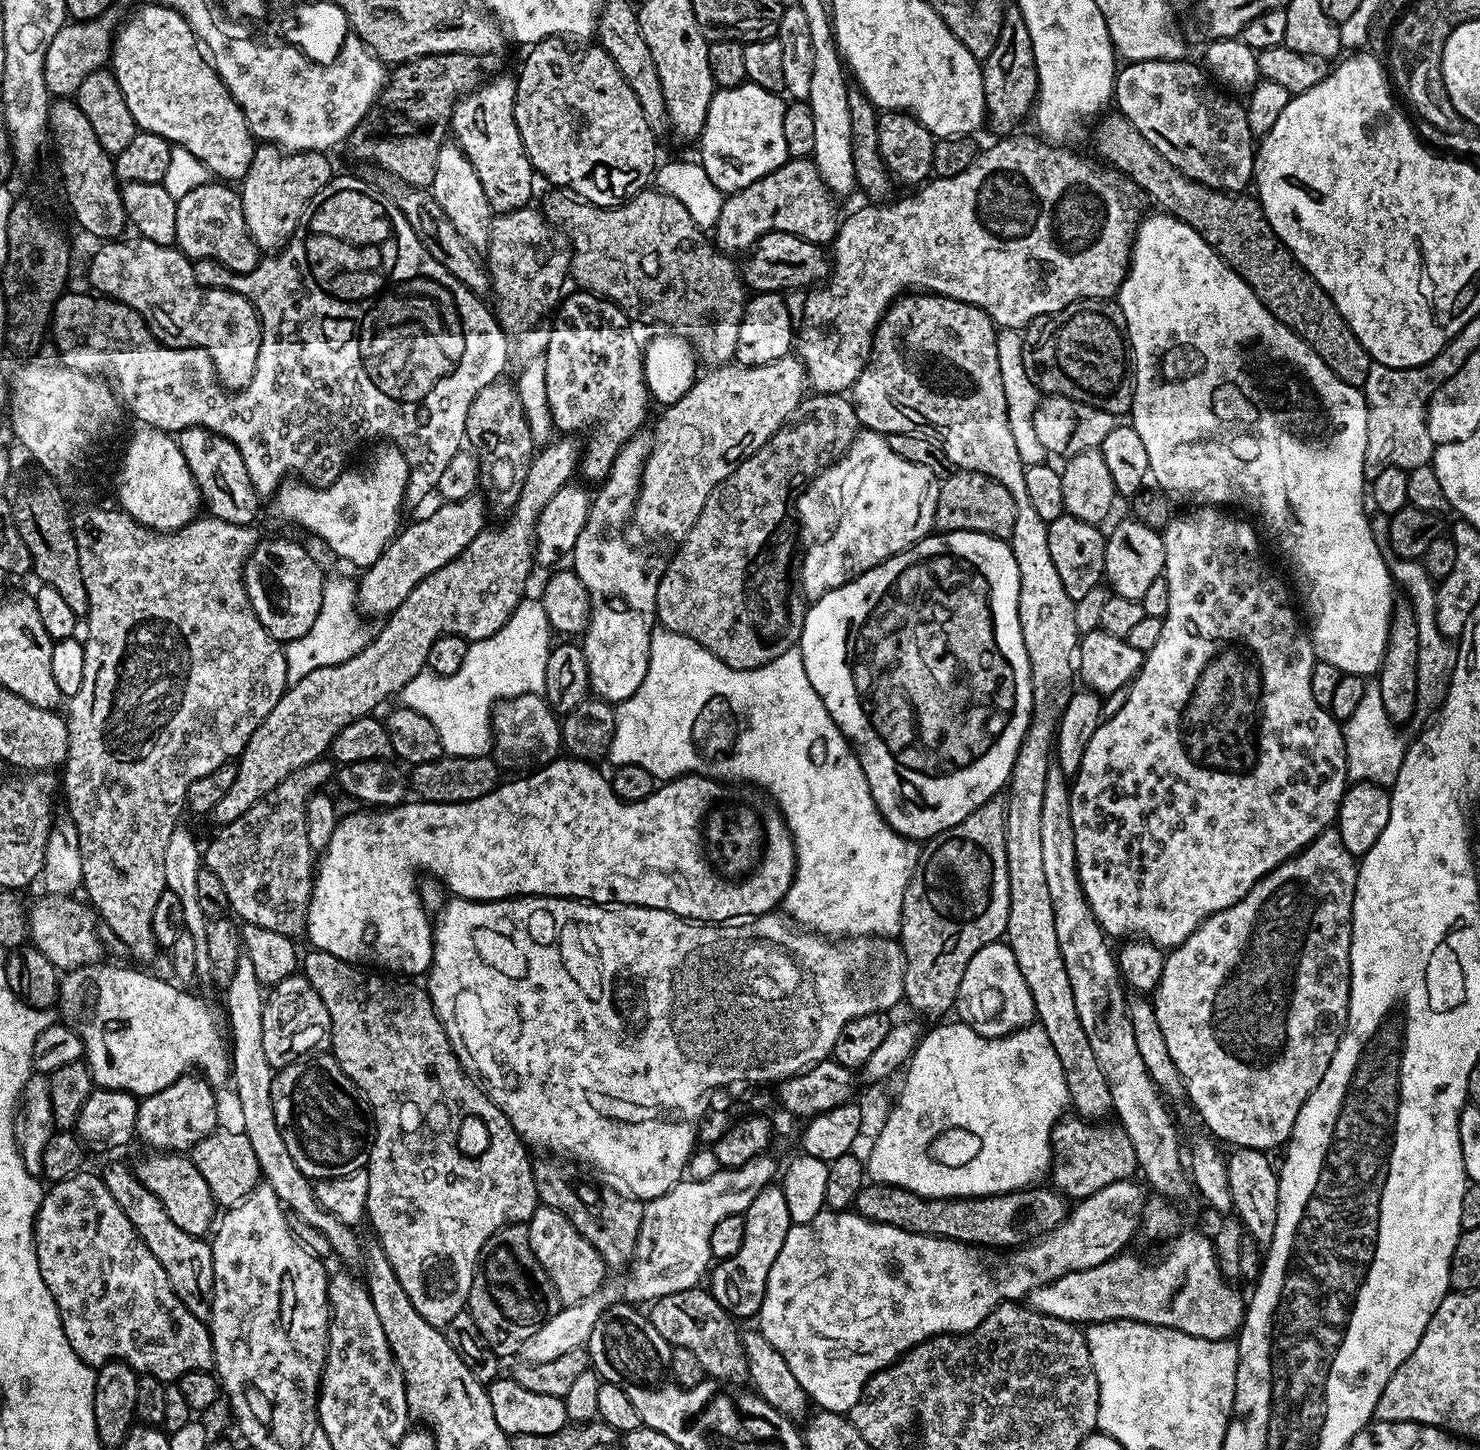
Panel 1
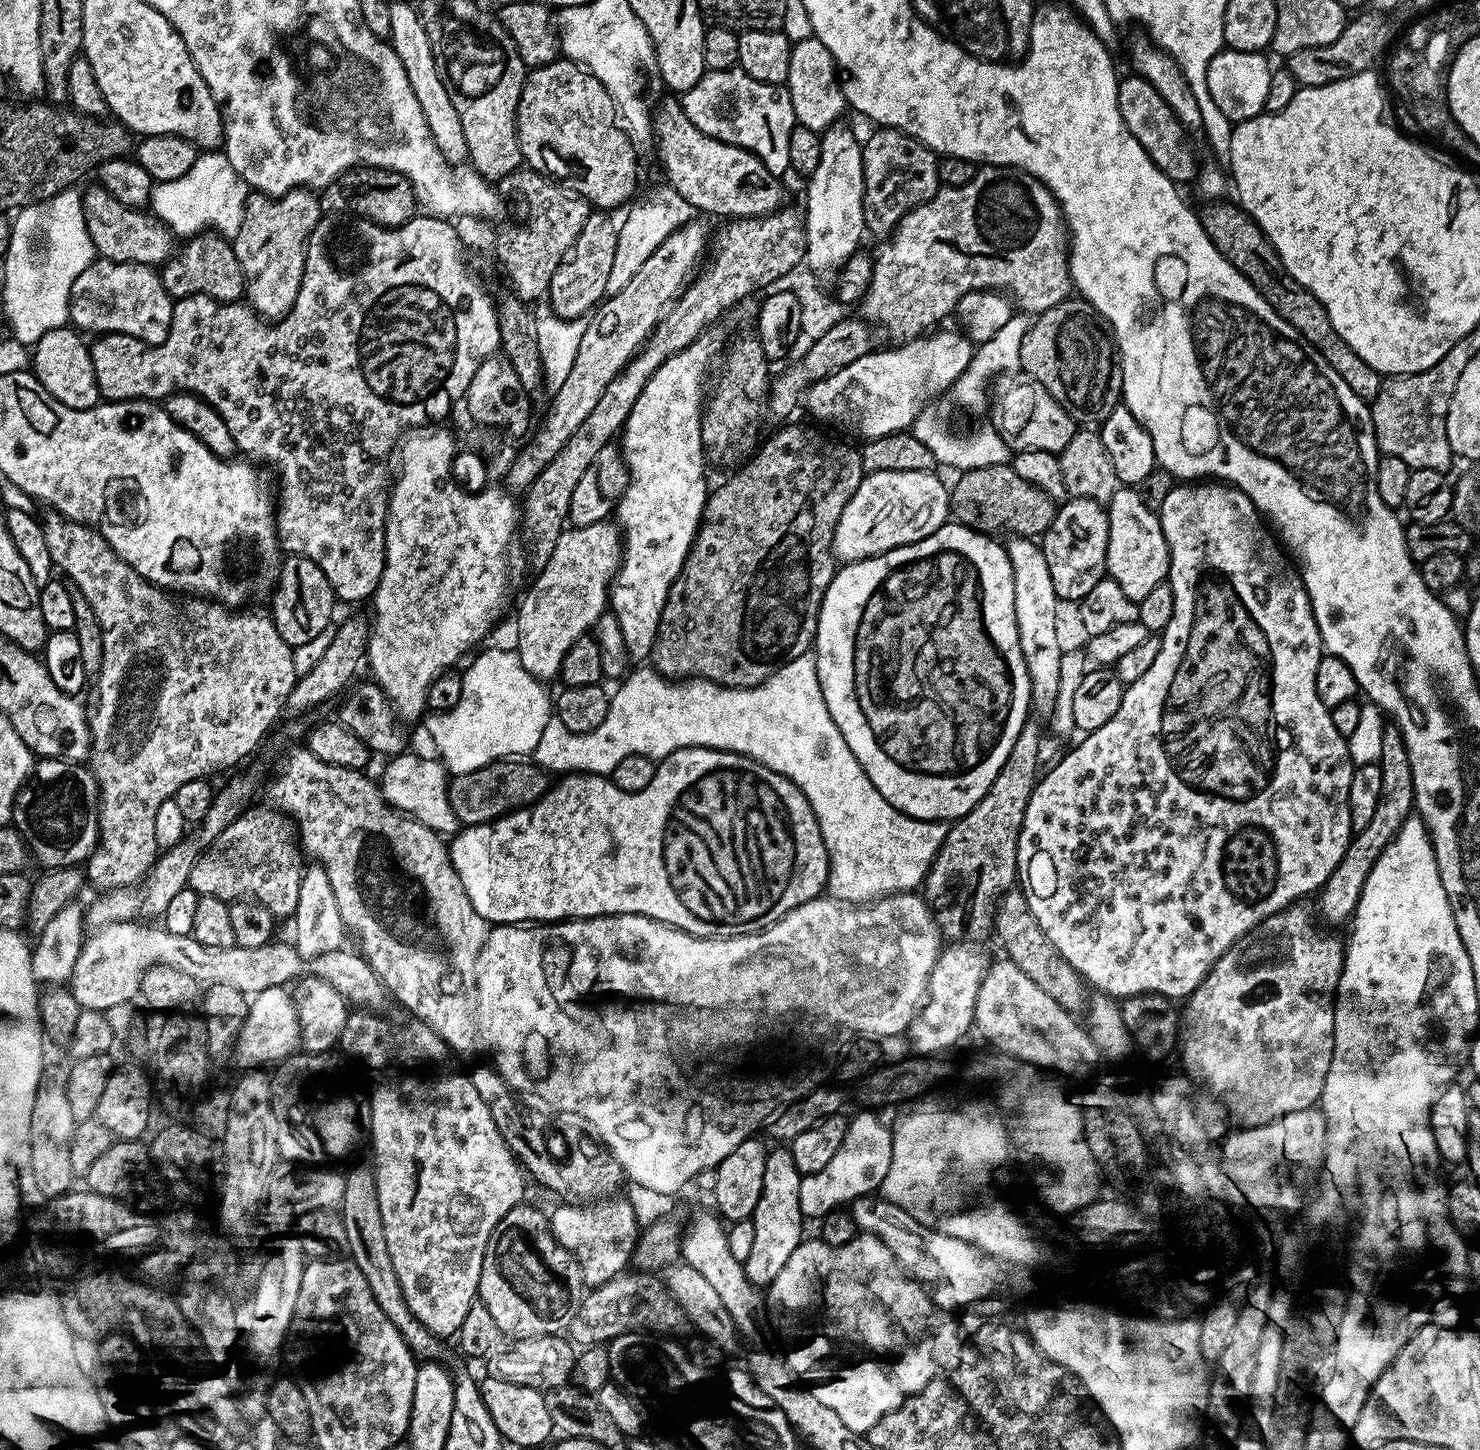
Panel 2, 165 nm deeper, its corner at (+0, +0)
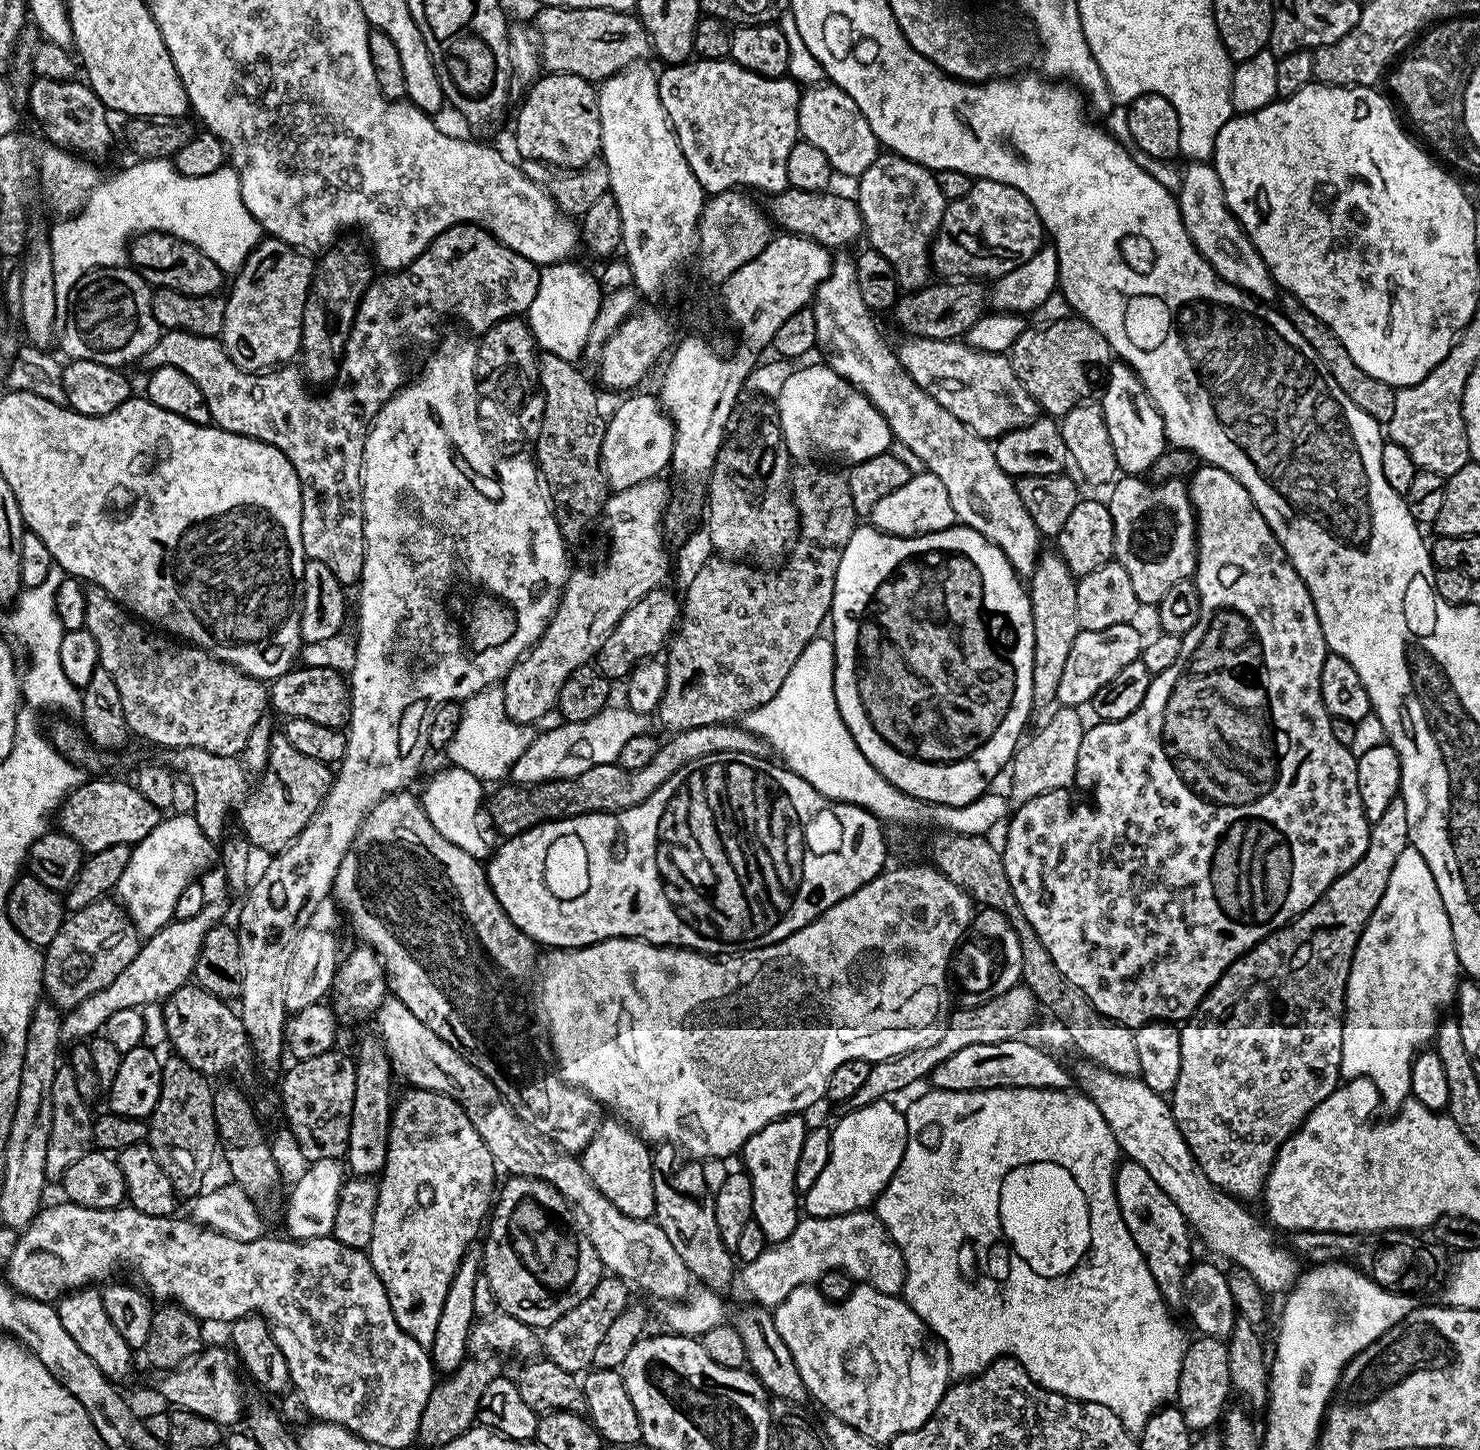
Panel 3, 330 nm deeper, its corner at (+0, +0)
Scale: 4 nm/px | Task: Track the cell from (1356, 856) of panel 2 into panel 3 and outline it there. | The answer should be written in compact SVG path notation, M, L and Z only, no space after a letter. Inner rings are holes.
M1398 798L1390 802L1390 807L1374 822L1368 829L1368 845L1366 854L1346 870L1346 874L1339 876L1337 880L1328 887L1301 916L1296 916L1283 928L1277 932L1271 932L1265 940L1260 940L1250 949L1249 952L1239 956L1228 969L1220 975L1218 982L1204 996L1191 1016L1183 1021L1180 1028L1180 1045L1182 1046L1182 1066L1178 1070L1178 1082L1175 1090L1170 1094L1170 1107L1172 1117L1182 1130L1182 1138L1186 1146L1194 1154L1198 1166L1206 1174L1210 1183L1215 1184L1230 1196L1245 1198L1244 1196L1259 1197L1264 1190L1264 1181L1268 1179L1268 1172L1272 1169L1272 1164L1276 1161L1276 1151L1300 1129L1300 1123L1305 1120L1322 1102L1322 1098L1330 1098L1332 1092L1341 1087L1342 1077L1340 1067L1342 1066L1342 1030L1344 1029L1344 995L1348 989L1348 975L1352 959L1356 953L1356 947L1360 941L1362 930L1374 914L1378 902L1382 902L1382 894L1386 894L1386 882L1390 882L1390 873L1394 871L1394 862L1398 862L1398 857L1402 855L1402 850L1410 847L1408 835L1410 834L1410 822L1406 822L1406 802L1403 798Z

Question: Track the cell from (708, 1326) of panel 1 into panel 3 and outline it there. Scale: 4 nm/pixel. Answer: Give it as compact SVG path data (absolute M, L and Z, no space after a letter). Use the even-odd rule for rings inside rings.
M611 1274L601 1278L598 1286L594 1286L590 1298L578 1302L578 1306L574 1306L574 1310L562 1314L562 1318L558 1318L558 1322L543 1329L543 1355L558 1366L562 1366L562 1370L577 1374L583 1373L591 1365L594 1350L598 1347L598 1342L602 1342L602 1334L606 1334L610 1322L614 1322L614 1318L618 1318L618 1314L622 1314L622 1310L628 1308L630 1303L628 1288L629 1285L625 1281Z

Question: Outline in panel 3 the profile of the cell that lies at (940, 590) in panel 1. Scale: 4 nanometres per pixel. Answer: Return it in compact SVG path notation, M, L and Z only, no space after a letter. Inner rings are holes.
M858 526L852 531L850 542L846 542L846 550L842 554L842 562L838 562L838 574L836 575L832 611L830 613L830 628L831 624L832 632L830 631L830 639L836 651L834 698L838 702L838 710L840 711L842 722L850 730L850 734L854 738L858 750L862 750L866 762L870 762L870 766L874 766L874 770L878 770L878 774L882 774L882 778L886 778L886 782L890 782L898 790L902 790L914 798L926 801L927 804L966 806L989 791L989 789L993 787L992 779L994 779L1003 768L1005 771L1005 769L1009 767L1013 753L1021 743L1022 739L1020 739L1020 735L1023 734L1024 727L1028 724L1028 715L1033 715L1034 712L1032 707L1032 679L1034 678L1034 622L1032 621L1032 607L1030 606L1030 598L1028 597L1025 581L1017 576L1015 570L1010 566L1006 554L1002 554L1002 550L998 550L998 546L991 544L986 537L978 534L973 528L963 526L943 528L940 532L928 532L925 536L891 536L871 526L865 526L865 528L864 526Z

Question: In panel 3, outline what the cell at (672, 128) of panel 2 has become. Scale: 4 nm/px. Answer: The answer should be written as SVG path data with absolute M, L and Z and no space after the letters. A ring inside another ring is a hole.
M785 188L777 192L766 204L766 212L777 229L794 236L807 236L815 244L829 250L844 250L847 244L864 236L864 219L851 195L839 196L833 190L811 192L797 188Z

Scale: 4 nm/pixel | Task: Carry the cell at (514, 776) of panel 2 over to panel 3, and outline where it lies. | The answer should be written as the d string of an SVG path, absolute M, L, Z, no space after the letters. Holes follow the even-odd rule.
M732 722L698 726L685 732L673 732L661 743L658 754L642 770L626 770L619 764L599 764L590 766L590 770L582 770L574 778L547 780L541 784L517 784L504 782L496 793L486 800L486 816L501 832L501 837L517 836L539 824L562 818L574 818L582 814L595 812L621 812L630 806L638 806L638 802L646 802L662 782L666 782L682 766L694 762L703 756L713 756L719 752L737 752L763 757L766 745L760 737Z

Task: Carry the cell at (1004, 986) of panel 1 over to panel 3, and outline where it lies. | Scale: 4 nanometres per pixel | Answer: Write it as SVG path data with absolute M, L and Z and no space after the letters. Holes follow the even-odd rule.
M1085 1058L1080 1062L1074 1068L1074 1080L1079 1091L1091 1098L1098 1110L1102 1110L1102 1118L1106 1118L1106 1126L1110 1126L1121 1153L1138 1162L1138 1166L1150 1170L1150 1178L1170 1194L1198 1240L1200 1235L1201 1242L1210 1251L1232 1260L1228 1262L1235 1267L1250 1270L1254 1282L1258 1282L1264 1293L1287 1293L1295 1285L1298 1275L1297 1257L1285 1245L1284 1249L1272 1237L1273 1229L1267 1223L1259 1224L1240 1205L1243 1203L1237 1197L1228 1195L1208 1181L1190 1146L1186 1146L1182 1130L1178 1130L1174 1122L1169 1101L1161 1093L1150 1090L1144 1080L1119 1076Z

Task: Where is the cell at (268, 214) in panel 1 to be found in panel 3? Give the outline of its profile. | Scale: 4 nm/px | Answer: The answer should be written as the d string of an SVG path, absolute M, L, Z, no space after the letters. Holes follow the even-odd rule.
M271 238L261 239L253 252L248 255L246 262L239 272L235 273L232 293L227 293L224 305L226 318L219 334L219 341L228 351L228 357L238 367L247 372L263 372L275 369L277 366L287 365L297 359L301 351L302 338L302 310L306 306L308 291L312 285L314 260L309 253L292 248L286 242Z

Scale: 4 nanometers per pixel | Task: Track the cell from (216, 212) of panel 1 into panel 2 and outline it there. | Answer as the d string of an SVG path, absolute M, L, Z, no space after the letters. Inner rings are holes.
M196 234L187 241L184 249L177 251L174 258L159 269L160 281L168 295L173 298L193 296L201 292L221 304L237 303L245 295L244 271L234 254L231 243L219 234L204 236Z

